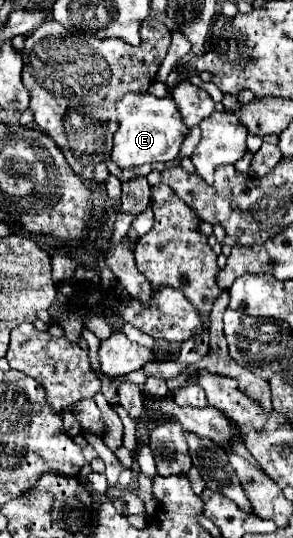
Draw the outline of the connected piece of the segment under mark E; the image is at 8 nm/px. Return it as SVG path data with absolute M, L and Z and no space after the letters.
M126 94L116 104L120 128L114 134L114 150L112 160L120 168L132 168L142 164L156 164L156 162L172 162L188 138L190 130L184 124L172 96L156 98L152 94Z

